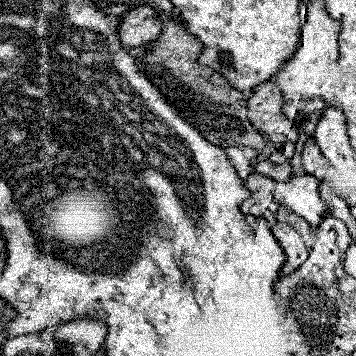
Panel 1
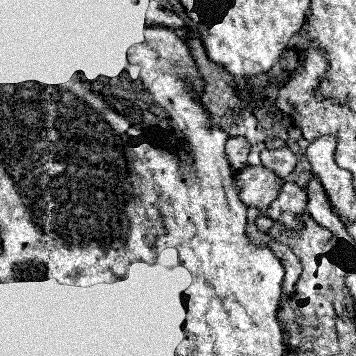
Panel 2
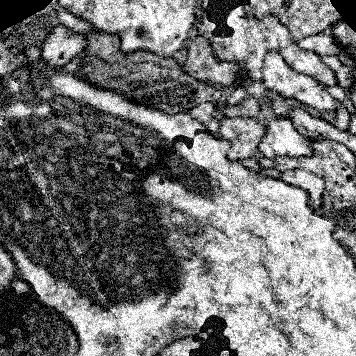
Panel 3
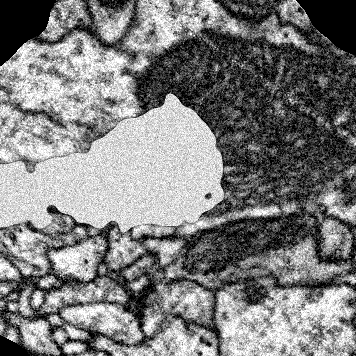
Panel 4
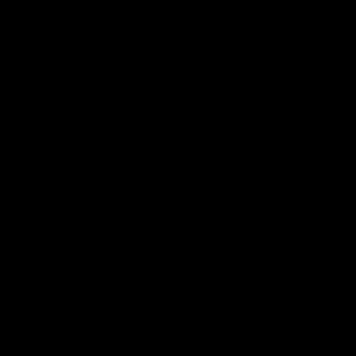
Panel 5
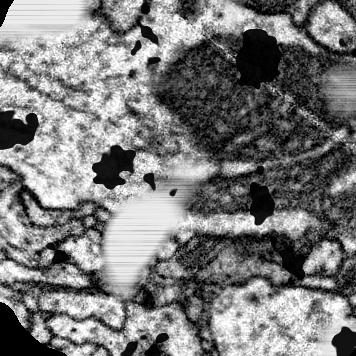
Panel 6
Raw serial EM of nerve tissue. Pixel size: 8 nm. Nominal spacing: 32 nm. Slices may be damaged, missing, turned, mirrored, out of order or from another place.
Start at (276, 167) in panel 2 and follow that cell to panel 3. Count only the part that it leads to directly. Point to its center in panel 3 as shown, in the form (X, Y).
(248, 108)

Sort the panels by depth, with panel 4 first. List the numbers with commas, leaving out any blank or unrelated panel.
4, 1, 3, 6, 2

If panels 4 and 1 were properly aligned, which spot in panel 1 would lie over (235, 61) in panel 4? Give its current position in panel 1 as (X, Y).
(47, 212)

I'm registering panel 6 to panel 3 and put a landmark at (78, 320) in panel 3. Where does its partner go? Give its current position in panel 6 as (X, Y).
(233, 13)

